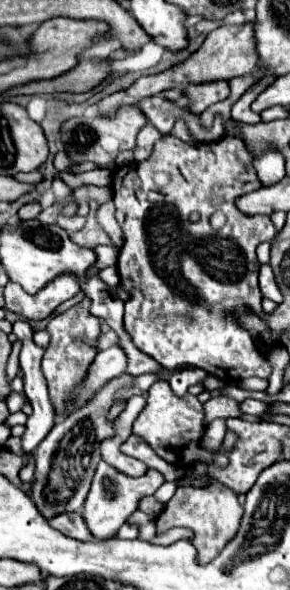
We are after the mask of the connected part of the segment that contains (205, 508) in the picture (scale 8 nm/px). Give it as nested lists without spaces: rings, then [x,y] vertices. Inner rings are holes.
[[[212,481],[208,487],[202,487],[202,489],[178,487],[174,497],[166,503],[164,511],[156,517],[156,535],[164,535],[172,527],[190,529],[192,537],[188,539],[188,543],[196,547],[198,561],[210,563],[236,537],[242,515],[244,515],[244,509],[238,503],[236,493],[218,481]]]

